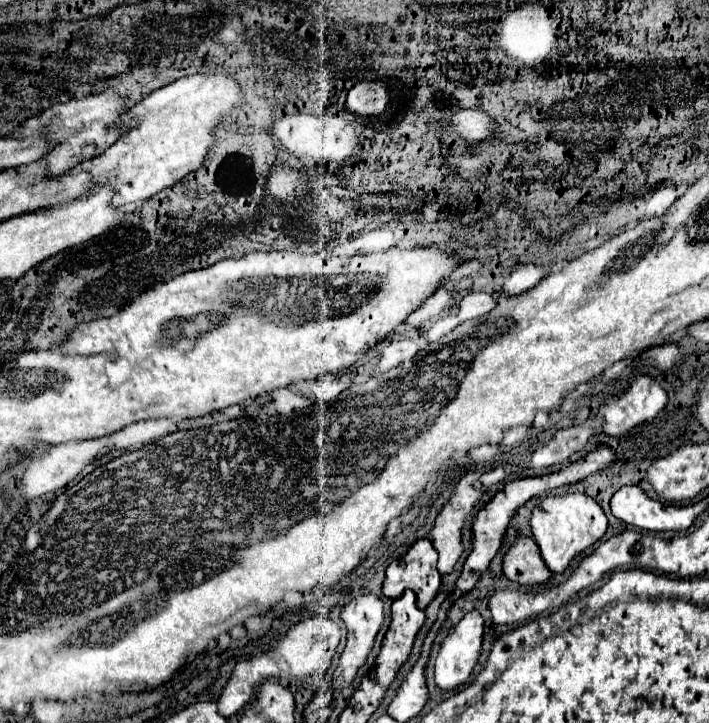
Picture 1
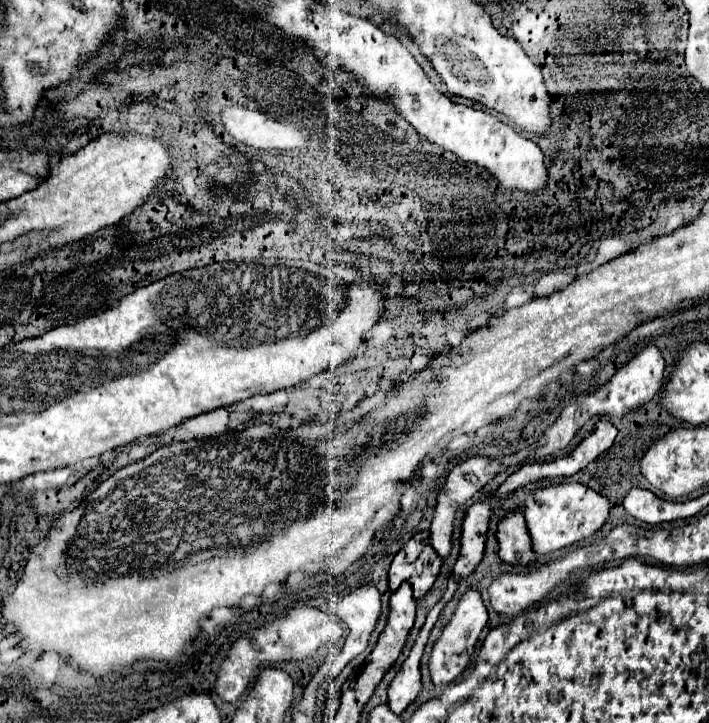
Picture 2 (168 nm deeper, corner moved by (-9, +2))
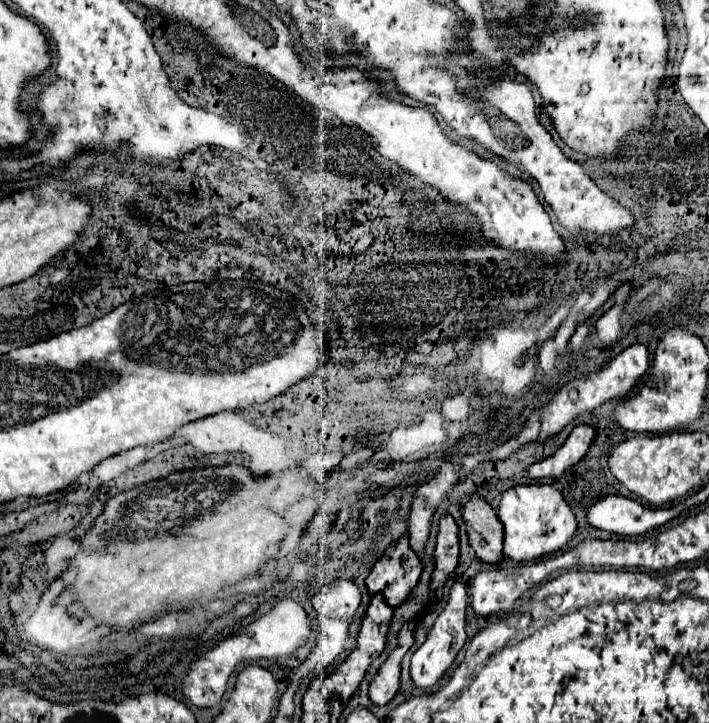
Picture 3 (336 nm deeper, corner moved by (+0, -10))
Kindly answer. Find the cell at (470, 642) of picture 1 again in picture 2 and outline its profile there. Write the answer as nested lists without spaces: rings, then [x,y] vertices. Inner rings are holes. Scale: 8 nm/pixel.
[[[472,588],[466,590],[464,596],[458,602],[458,608],[456,608],[454,616],[444,626],[442,634],[438,636],[438,640],[432,646],[432,654],[430,654],[428,668],[430,668],[430,678],[432,678],[432,682],[436,686],[446,686],[456,676],[460,676],[464,672],[464,668],[468,666],[470,656],[474,652],[476,640],[478,640],[482,628],[486,626],[486,622],[488,622],[488,612],[486,612],[486,606],[484,606],[484,602],[480,598],[480,592],[478,590],[472,590]]]

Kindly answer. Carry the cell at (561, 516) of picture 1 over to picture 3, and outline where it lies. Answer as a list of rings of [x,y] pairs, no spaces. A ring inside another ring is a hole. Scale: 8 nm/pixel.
[[[549,484],[541,486],[515,486],[503,492],[501,506],[499,506],[499,518],[505,528],[505,542],[503,552],[505,556],[527,562],[537,560],[545,554],[557,552],[567,546],[567,542],[577,534],[577,518],[565,498],[559,490],[555,490]]]

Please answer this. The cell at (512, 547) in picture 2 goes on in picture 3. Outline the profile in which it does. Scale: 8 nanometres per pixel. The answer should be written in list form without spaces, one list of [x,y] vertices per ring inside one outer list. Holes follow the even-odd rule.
[[[471,496],[463,508],[463,518],[467,524],[467,534],[471,548],[477,558],[485,564],[499,564],[505,560],[503,554],[503,524],[497,512],[481,498]]]

